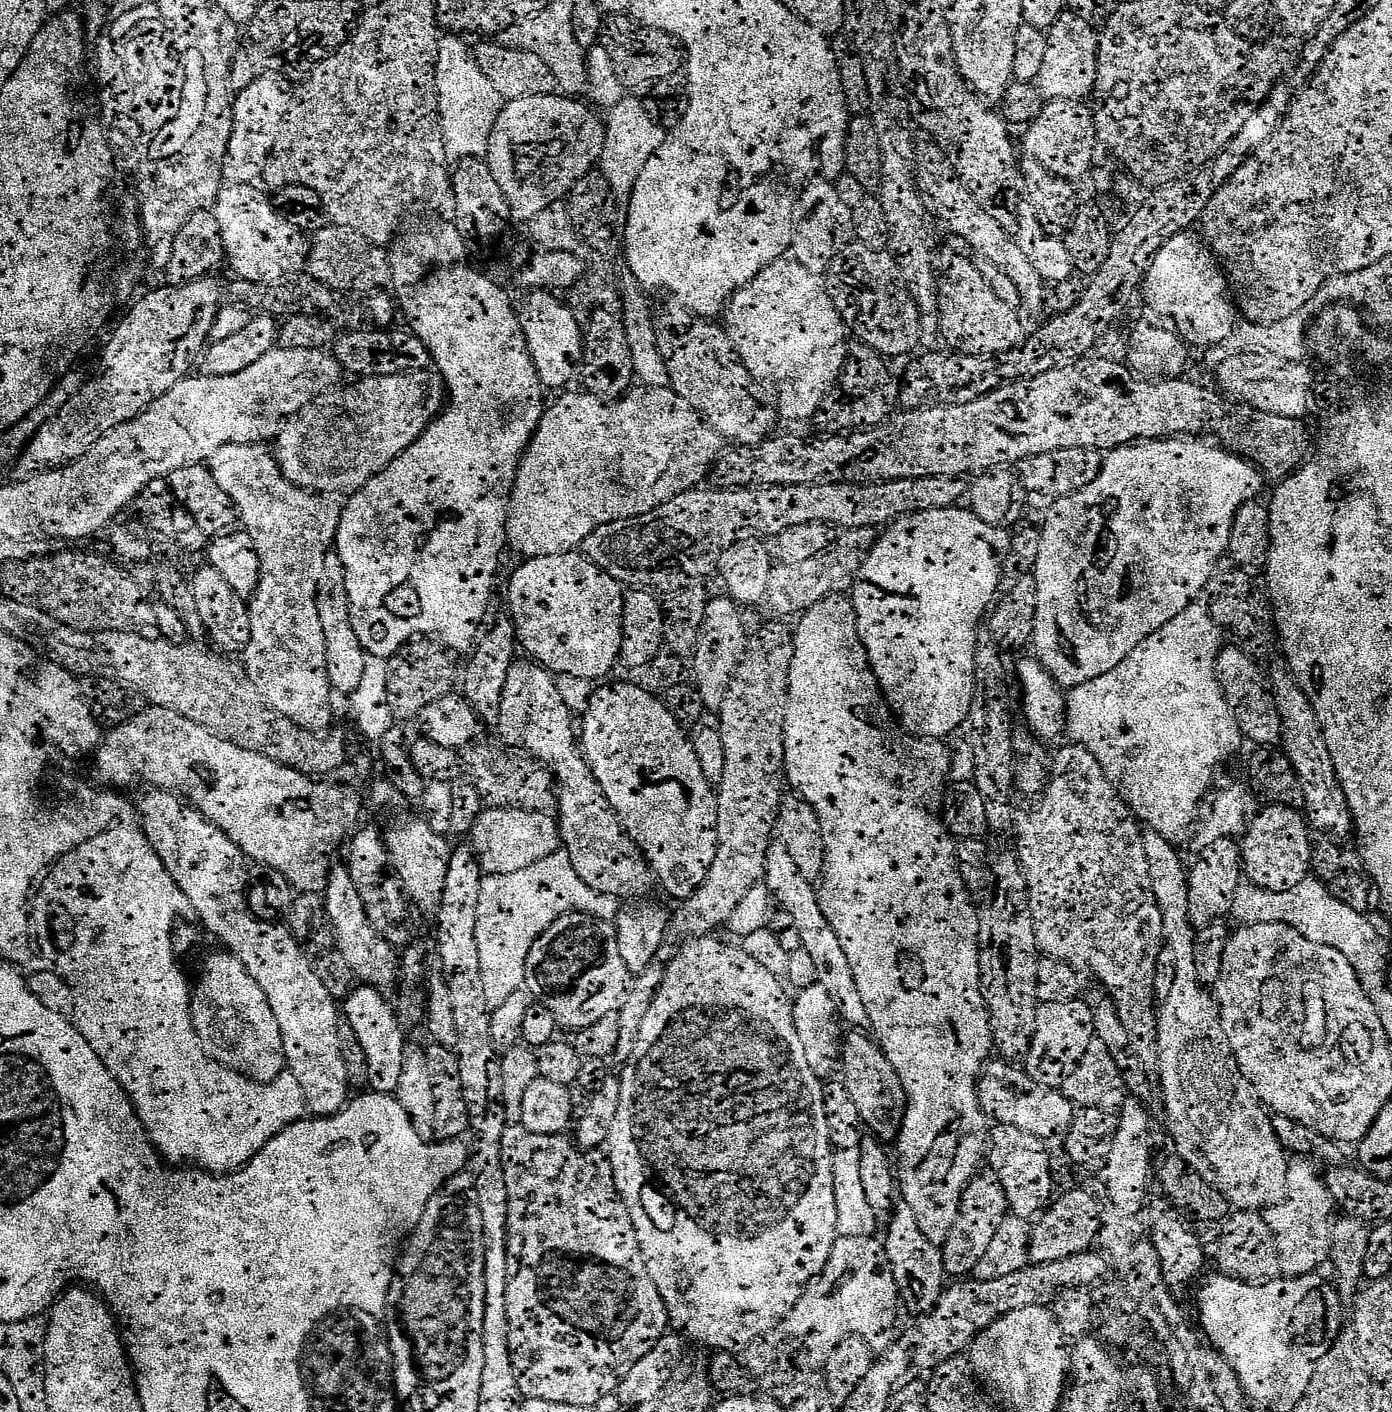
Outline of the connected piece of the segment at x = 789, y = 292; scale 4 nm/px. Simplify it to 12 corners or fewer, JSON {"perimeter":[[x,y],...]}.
{"perimeter":[[776,260],[722,324],[788,420],[811,421],[850,347],[827,283]]}

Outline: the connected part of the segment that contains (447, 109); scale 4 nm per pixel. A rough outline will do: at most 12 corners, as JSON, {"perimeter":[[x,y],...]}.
{"perimeter":[[442,38],[447,152],[487,157],[506,96],[471,47]]}

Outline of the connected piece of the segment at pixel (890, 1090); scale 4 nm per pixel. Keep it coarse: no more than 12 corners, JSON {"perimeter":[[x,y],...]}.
{"perimeter":[[860,1030],[843,1037],[838,1072],[873,1133],[887,1130],[904,1087]]}

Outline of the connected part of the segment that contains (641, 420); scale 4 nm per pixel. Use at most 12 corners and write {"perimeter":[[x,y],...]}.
{"perimeter":[[684,396],[555,398],[520,461],[508,544],[579,549],[709,475]]}

